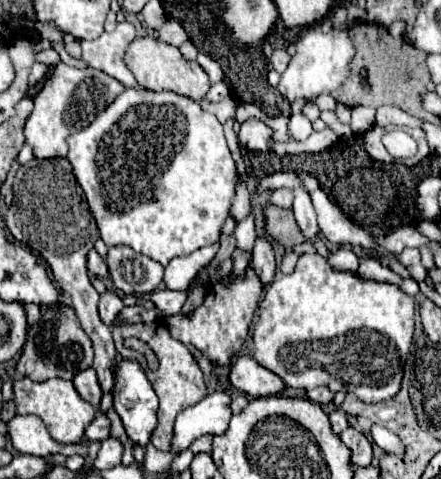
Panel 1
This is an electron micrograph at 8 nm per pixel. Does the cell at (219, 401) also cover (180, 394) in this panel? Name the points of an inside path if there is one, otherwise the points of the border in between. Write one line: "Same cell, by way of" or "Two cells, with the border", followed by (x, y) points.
Two cells, with the border (172, 450), (176, 417), (181, 412), (184, 412), (184, 409), (196, 405), (196, 403), (202, 401), (209, 394)

